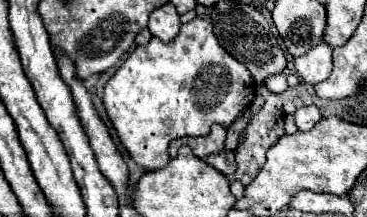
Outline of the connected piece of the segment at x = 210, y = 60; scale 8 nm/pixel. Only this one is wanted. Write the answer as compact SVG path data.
M196 17L194 21L182 25L178 37L172 43L162 43L152 37L148 45L138 45L114 77L104 87L104 107L116 133L130 157L146 169L162 169L168 165L168 145L178 137L202 137L208 135L214 123L228 127L248 105L254 101L254 81L248 69L238 63L224 47L220 47L212 23L208 19Z

